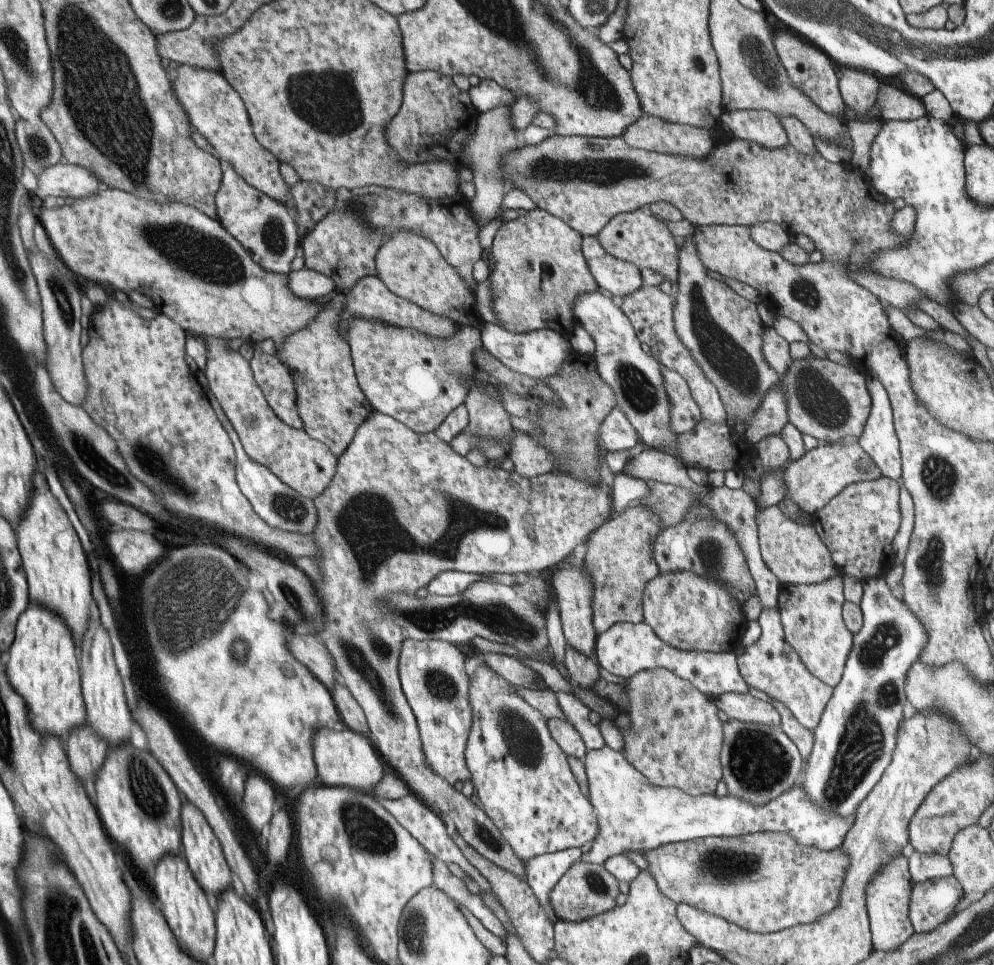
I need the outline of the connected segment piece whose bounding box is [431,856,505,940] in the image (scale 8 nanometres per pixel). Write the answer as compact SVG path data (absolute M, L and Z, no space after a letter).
M431 856L431 866L433 884L454 902L465 907L493 936L499 936L499 938L505 940L505 930L501 928L501 924L499 924L495 915L484 906L480 893L470 893L463 881L451 874L444 862L433 858L433 856Z

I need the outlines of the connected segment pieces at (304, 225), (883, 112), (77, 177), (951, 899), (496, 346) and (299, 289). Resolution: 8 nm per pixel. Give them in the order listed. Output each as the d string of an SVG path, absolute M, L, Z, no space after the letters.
M298 180L289 188L289 194L293 198L295 206L296 230L298 236L305 236L307 232L331 210L336 207L333 193L313 182Z
M881 84L877 89L876 101L879 118L909 122L926 114L923 104L915 96L905 95L897 88Z
M69 163L43 168L43 172L37 174L36 180L40 183L40 189L35 192L38 197L45 195L79 200L103 188L99 178L93 176L87 168Z
M953 876L912 883L908 900L908 917L913 932L927 934L933 932L937 926L941 926L943 922L947 922L960 909L958 903L963 896L961 885Z
M483 322L479 336L482 342L481 347L509 370L541 381L549 376L553 378L559 372L561 362L565 360L567 352L570 351L566 337L552 330L534 330L531 334L511 334L501 330L501 327Z
M302 268L297 271L289 271L287 276L287 288L293 296L303 300L317 300L327 296L335 289L333 280L329 276L323 276L311 268Z

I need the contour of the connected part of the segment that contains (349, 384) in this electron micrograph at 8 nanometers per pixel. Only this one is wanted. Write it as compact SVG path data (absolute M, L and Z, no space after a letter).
M342 292L333 294L307 326L287 336L274 352L291 374L302 429L307 436L327 446L335 457L345 452L357 427L372 410L354 375L348 342L339 334L339 314L345 296Z

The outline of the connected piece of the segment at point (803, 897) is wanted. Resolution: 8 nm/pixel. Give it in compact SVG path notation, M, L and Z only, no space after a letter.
M772 832L747 833L746 835L731 837L695 838L695 840L687 842L676 842L658 846L655 850L648 850L647 852L642 852L642 854L645 856L645 860L647 860L647 872L655 878L659 892L661 892L665 898L672 900L676 905L678 903L689 904L689 906L693 906L697 908L697 910L703 910L703 912L713 914L713 916L719 916L719 918L723 918L727 920L727 922L739 926L741 929L757 934L777 932L783 930L783 928L791 928L791 926L795 925L811 924L811 922L817 922L817 918L821 918L823 914L829 914L829 912L837 906L841 882L843 882L843 876L845 876L845 872L847 872L847 862L849 862L849 858L841 852L841 848L839 847L823 852L823 850L817 850L817 848L813 848L813 846L797 844L795 838L791 838L788 834Z

